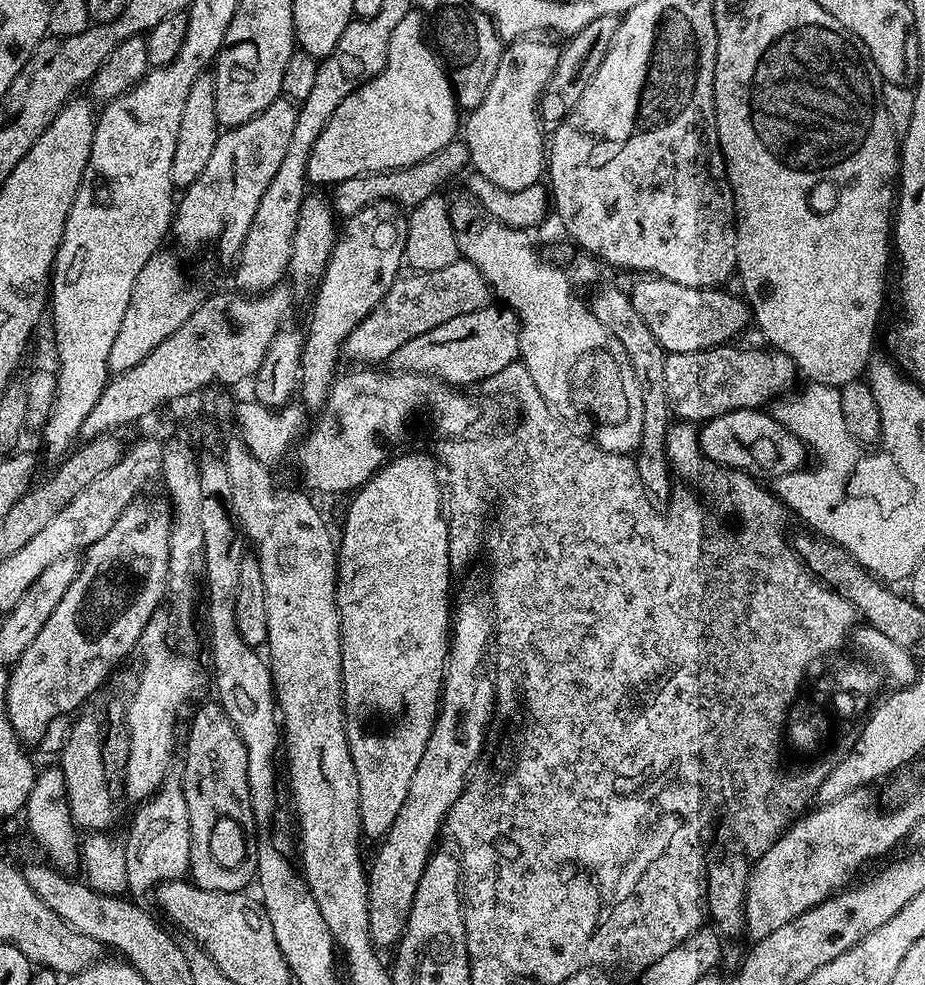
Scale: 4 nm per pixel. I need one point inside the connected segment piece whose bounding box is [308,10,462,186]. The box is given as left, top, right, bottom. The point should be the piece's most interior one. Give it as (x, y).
(404, 115)

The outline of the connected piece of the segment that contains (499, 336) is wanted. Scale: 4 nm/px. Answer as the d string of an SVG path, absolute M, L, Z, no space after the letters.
M487 306L474 310L473 313L461 314L442 322L432 330L411 338L404 346L391 353L386 361L387 367L393 372L413 372L419 376L432 376L449 386L468 386L486 382L494 374L506 370L506 366L517 363L520 355L520 317L507 306Z

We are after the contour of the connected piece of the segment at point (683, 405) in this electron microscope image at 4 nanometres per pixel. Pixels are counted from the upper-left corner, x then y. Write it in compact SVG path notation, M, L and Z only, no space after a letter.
M736 346L708 348L705 352L669 352L665 355L664 389L673 417L684 422L703 422L739 408L756 410L768 399L771 401L787 393L792 379L798 376L796 365L781 352L755 352L752 348L732 347Z

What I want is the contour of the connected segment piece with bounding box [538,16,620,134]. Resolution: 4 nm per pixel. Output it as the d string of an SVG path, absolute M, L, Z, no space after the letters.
M603 16L590 26L586 26L581 32L576 33L567 41L568 45L560 48L560 57L556 63L554 74L550 82L546 82L544 93L540 96L540 127L545 133L551 134L566 122L570 110L578 106L578 98L582 98L582 90L588 85L589 78L602 66L602 58L606 58L606 50L610 50L610 42L618 30L620 20L615 16Z

